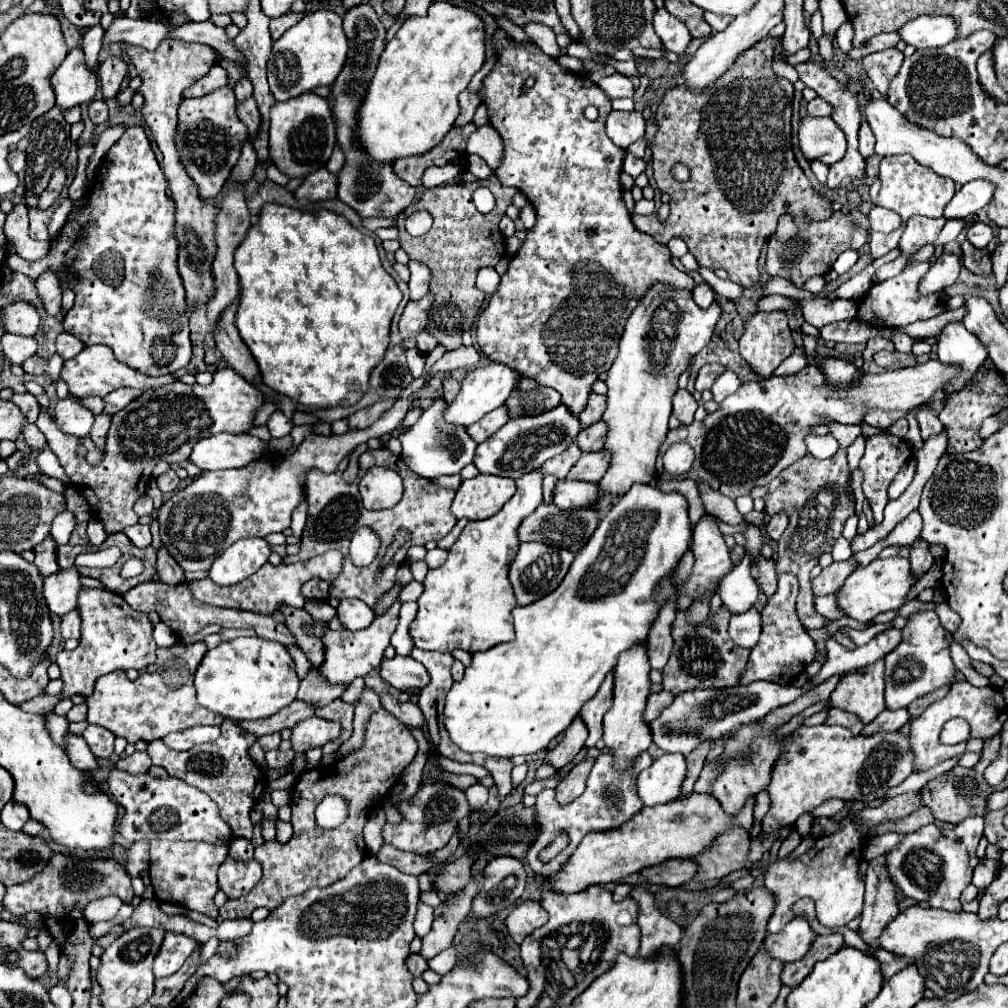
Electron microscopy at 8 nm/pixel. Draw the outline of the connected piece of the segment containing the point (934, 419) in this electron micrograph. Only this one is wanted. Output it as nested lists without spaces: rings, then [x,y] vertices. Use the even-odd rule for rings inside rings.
[[[922,407],[916,413],[916,419],[918,419],[920,433],[922,433],[924,439],[928,439],[932,433],[940,433],[940,429],[944,429],[944,425],[938,419],[938,413],[934,409],[930,409],[930,407]]]

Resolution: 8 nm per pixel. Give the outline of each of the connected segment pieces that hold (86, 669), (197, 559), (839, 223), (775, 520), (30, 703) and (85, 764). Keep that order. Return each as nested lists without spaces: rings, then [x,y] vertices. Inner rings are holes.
[[[82,587],[78,593],[78,613],[82,619],[80,645],[74,651],[60,651],[56,659],[62,671],[60,679],[64,681],[60,697],[90,697],[100,675],[118,669],[140,671],[156,661],[156,643],[152,639],[152,623],[148,621],[148,615],[130,609],[118,593]]]
[[[419,391],[409,397],[400,397],[382,417],[364,431],[346,431],[342,435],[308,435],[296,447],[290,457],[276,457],[274,463],[266,459],[256,459],[246,467],[228,469],[228,471],[206,471],[186,489],[176,491],[160,509],[160,537],[166,549],[176,557],[184,571],[208,571],[212,559],[220,557],[224,549],[244,537],[266,537],[268,533],[284,531],[290,527],[290,515],[304,499],[304,481],[306,473],[320,469],[332,473],[338,469],[338,463],[360,443],[366,443],[372,437],[382,437],[398,429],[404,421]]]
[[[850,209],[844,213],[832,213],[824,221],[810,221],[806,227],[798,227],[790,215],[780,217],[776,231],[768,241],[766,271],[770,277],[784,277],[796,287],[804,287],[806,279],[814,275],[824,275],[832,269],[838,255],[846,249],[860,249],[868,243],[868,221],[860,209]]]
[[[784,511],[774,513],[774,515],[770,517],[768,525],[766,525],[766,533],[768,533],[768,535],[774,539],[774,541],[778,541],[778,539],[780,539],[780,535],[784,533],[786,525],[788,525],[788,515],[786,515]]]
[[[40,695],[40,697],[34,697],[34,699],[28,699],[24,701],[20,707],[26,711],[26,713],[38,713],[42,715],[44,711],[52,711],[54,705],[60,701],[60,697],[54,697],[54,695]]]
[[[68,735],[66,739],[66,755],[70,757],[70,763],[86,773],[94,773],[98,769],[98,761],[96,757],[92,757],[92,751],[88,749],[86,741],[78,735]]]

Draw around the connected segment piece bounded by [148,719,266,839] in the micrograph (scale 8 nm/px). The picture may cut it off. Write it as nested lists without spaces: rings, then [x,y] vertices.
[[[226,719],[222,723],[222,735],[214,743],[196,745],[196,749],[188,751],[174,751],[164,745],[164,741],[152,741],[148,745],[148,755],[152,759],[152,765],[164,767],[170,777],[182,779],[188,785],[196,785],[202,793],[206,793],[220,809],[220,815],[224,821],[232,827],[234,837],[252,839],[252,823],[250,823],[250,811],[256,803],[256,791],[258,799],[262,791],[266,789],[266,775],[260,767],[254,765],[254,761],[248,755],[250,745],[256,741],[250,733],[240,731],[232,719]]]

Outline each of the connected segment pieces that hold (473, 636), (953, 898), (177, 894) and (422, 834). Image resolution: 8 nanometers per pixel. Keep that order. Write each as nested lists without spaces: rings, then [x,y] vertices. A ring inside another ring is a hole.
[[[534,469],[516,479],[516,493],[496,515],[484,521],[468,521],[448,551],[444,565],[430,569],[422,581],[424,593],[418,599],[418,615],[410,625],[410,635],[418,649],[442,653],[464,649],[476,653],[514,639],[510,611],[516,607],[516,597],[508,581],[508,569],[520,547],[518,527],[540,503],[542,475],[540,469]]]
[[[968,817],[954,829],[938,829],[936,825],[926,825],[914,833],[904,835],[904,839],[884,855],[892,883],[906,897],[928,901],[928,905],[934,905],[938,909],[962,911],[958,899],[964,887],[972,881],[972,873],[980,863],[980,859],[976,857],[976,847],[982,837],[982,829],[982,817]]]
[[[152,841],[150,847],[150,879],[154,887],[154,895],[160,901],[184,905],[190,911],[198,911],[210,915],[212,919],[218,917],[218,907],[214,905],[214,895],[218,891],[216,873],[218,867],[226,859],[226,845],[204,845],[204,841]]]
[[[428,783],[428,785],[420,785],[414,797],[402,801],[398,805],[398,811],[402,813],[404,819],[398,825],[390,825],[390,823],[384,825],[382,829],[384,845],[392,845],[400,851],[410,851],[416,855],[426,855],[426,853],[434,853],[436,849],[442,849],[450,841],[450,837],[458,829],[458,823],[470,815],[470,803],[462,789],[442,783],[438,785]]]

